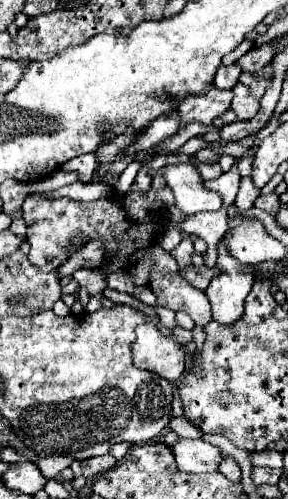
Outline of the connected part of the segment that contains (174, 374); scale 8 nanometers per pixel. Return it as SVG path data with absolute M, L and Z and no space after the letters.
M139 325L135 333L137 339L131 345L133 363L139 369L153 371L171 383L181 379L185 373L185 351L171 339L165 339L155 325Z

